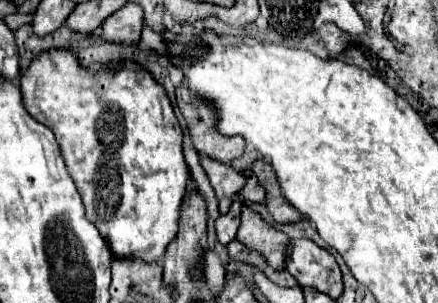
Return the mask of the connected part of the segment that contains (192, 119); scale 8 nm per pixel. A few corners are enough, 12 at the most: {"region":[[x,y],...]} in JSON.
{"region":[[187,85],[177,89],[199,155],[221,163],[237,159],[245,141],[215,131],[211,107]]}

